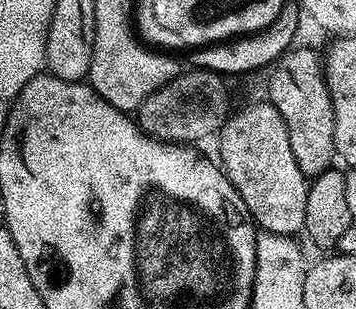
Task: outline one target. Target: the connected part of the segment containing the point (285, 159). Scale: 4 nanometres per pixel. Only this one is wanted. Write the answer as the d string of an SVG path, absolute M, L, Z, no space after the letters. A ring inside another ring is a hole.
M262 101L242 111L234 110L219 132L220 139L220 166L239 197L243 197L243 205L247 205L254 224L266 235L300 236L305 230L310 180L299 169L295 153L291 153L287 121L283 121L279 109Z

